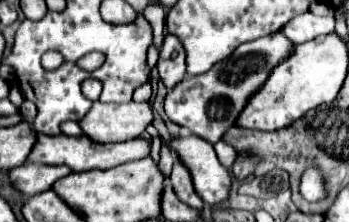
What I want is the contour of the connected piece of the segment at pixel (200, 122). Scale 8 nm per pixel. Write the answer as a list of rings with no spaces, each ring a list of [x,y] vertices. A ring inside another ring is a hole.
[[[274,32],[254,42],[238,46],[234,54],[218,62],[206,74],[188,76],[170,90],[164,102],[168,118],[180,126],[190,128],[194,134],[212,144],[218,142],[226,134],[226,130],[234,126],[236,118],[248,104],[248,98],[256,94],[256,90],[260,90],[260,86],[268,80],[272,68],[276,68],[294,54],[294,46],[296,44],[288,40],[282,32]]]

